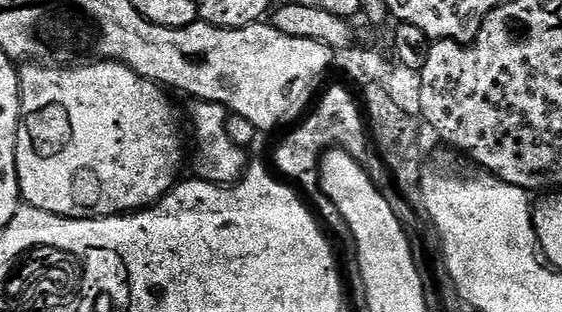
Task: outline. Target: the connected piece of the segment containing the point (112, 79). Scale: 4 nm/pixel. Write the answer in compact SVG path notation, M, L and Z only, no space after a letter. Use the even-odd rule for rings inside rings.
M96 60L91 64L76 64L71 68L53 68L39 64L24 64L19 67L20 72L20 123L18 124L18 136L16 137L16 172L20 181L20 196L27 205L34 208L42 208L42 212L57 214L63 218L114 218L117 214L127 214L137 210L143 210L150 206L155 206L173 186L177 185L178 177L176 173L180 170L180 122L176 119L176 110L172 107L172 102L167 98L165 91L157 83L151 82L149 78L135 74L128 66L121 62L109 62L107 60Z

